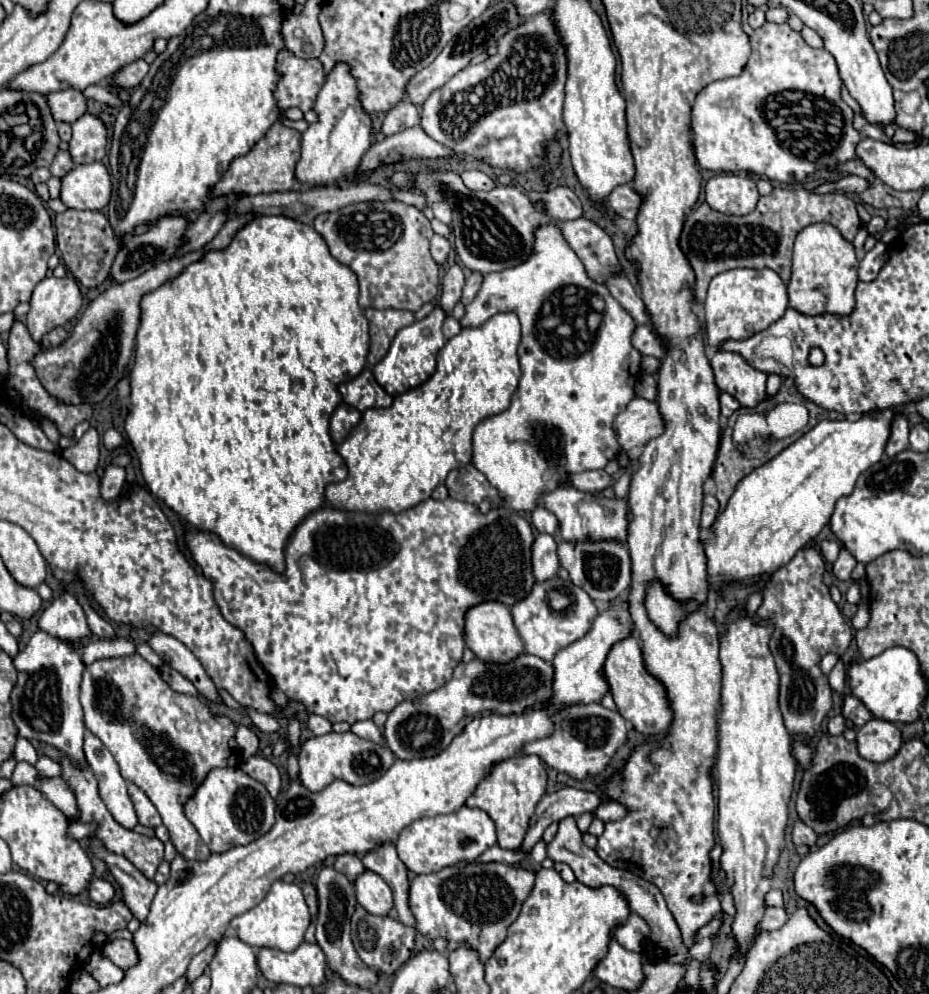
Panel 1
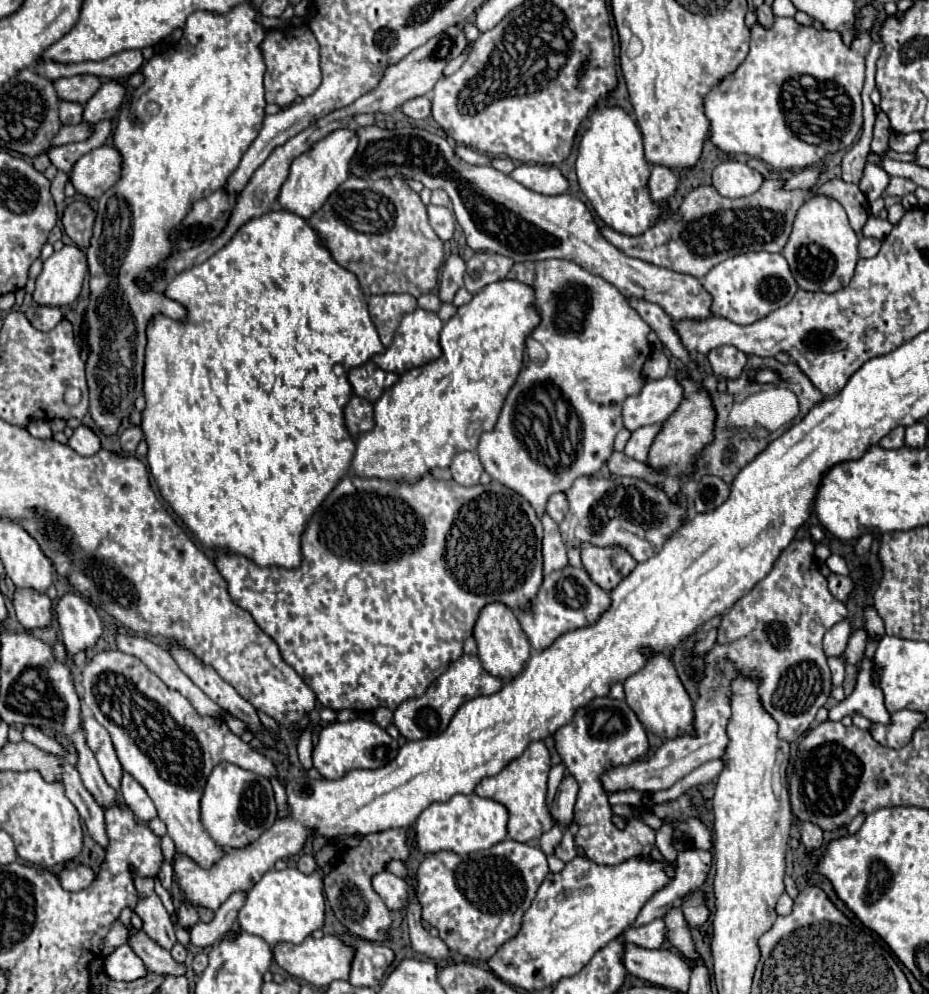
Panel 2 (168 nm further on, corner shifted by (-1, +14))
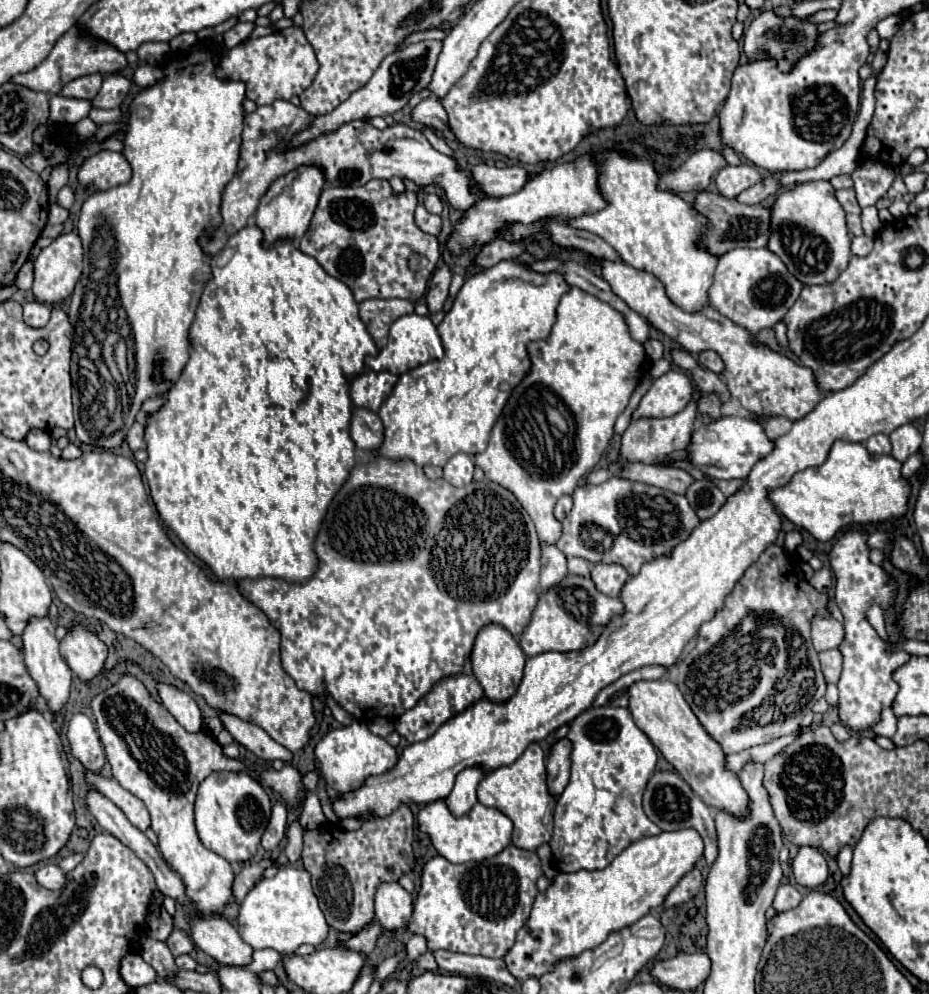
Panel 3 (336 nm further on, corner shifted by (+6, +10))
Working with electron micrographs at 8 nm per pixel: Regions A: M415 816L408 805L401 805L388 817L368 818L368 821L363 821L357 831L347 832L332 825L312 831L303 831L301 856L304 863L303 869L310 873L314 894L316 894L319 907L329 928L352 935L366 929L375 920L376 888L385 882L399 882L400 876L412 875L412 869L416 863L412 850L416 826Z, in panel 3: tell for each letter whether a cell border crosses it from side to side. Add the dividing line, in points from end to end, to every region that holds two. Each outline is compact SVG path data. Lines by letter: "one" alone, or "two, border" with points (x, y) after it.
A: one

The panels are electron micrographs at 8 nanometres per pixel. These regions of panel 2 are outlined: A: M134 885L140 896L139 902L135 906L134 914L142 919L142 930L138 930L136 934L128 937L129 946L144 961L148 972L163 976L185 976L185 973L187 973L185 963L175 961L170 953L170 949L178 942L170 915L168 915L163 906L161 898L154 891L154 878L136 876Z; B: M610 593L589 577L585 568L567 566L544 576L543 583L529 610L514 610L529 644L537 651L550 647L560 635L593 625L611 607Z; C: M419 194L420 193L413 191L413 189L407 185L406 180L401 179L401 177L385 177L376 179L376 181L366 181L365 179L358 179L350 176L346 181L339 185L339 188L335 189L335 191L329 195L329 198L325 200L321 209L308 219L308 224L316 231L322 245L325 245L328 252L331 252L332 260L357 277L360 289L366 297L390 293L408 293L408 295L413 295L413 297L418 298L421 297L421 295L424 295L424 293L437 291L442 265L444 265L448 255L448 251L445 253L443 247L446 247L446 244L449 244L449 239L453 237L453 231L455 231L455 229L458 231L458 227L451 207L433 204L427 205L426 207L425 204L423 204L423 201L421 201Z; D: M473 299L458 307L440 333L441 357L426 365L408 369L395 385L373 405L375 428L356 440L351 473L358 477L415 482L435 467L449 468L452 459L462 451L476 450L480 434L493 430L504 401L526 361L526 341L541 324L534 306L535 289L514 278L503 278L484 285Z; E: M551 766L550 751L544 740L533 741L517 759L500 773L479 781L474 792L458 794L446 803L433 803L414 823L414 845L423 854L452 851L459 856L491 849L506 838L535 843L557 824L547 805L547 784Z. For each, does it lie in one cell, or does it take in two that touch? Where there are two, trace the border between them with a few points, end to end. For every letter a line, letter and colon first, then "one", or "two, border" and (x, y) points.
A: two, border (142, 929), (156, 944), (169, 951)
B: one
C: two, border (426, 207), (428, 223), (432, 230), (446, 243)
D: one
E: two, border (473, 792), (483, 797), (492, 798), (506, 808), (508, 812), (506, 824), (508, 837)

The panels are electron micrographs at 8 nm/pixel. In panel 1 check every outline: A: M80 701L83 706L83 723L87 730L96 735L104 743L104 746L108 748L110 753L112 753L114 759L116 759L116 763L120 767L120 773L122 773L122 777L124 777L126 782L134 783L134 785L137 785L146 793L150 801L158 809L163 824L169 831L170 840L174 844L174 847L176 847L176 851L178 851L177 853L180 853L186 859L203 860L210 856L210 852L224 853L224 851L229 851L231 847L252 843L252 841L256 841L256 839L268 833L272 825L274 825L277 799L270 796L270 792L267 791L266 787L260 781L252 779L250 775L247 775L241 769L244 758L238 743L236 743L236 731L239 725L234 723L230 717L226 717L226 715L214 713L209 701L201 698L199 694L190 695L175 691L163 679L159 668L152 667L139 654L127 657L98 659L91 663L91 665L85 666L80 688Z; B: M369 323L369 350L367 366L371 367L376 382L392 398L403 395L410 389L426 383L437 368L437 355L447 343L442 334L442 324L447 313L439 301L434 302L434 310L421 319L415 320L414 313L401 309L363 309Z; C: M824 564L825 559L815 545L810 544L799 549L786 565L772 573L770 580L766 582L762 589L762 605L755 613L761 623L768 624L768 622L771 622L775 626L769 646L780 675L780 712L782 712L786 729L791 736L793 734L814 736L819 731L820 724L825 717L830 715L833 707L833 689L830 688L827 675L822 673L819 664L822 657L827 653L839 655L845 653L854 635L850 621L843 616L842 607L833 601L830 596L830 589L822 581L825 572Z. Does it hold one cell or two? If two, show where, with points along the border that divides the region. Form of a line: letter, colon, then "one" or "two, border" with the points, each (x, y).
A: two, border (240, 766), (214, 767), (201, 780), (183, 804), (185, 817), (211, 851)
B: two, border (414, 319), (393, 337), (385, 354), (371, 367)
C: one

